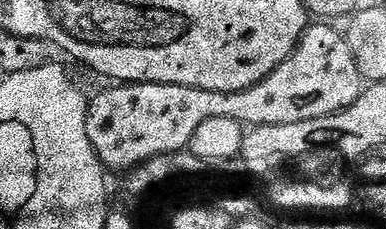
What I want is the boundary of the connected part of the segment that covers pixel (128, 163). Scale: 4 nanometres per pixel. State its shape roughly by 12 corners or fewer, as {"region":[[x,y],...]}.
{"region":[[311,22],[240,92],[107,86],[87,106],[104,169],[186,149],[205,118],[296,124],[363,93],[346,35]]}

